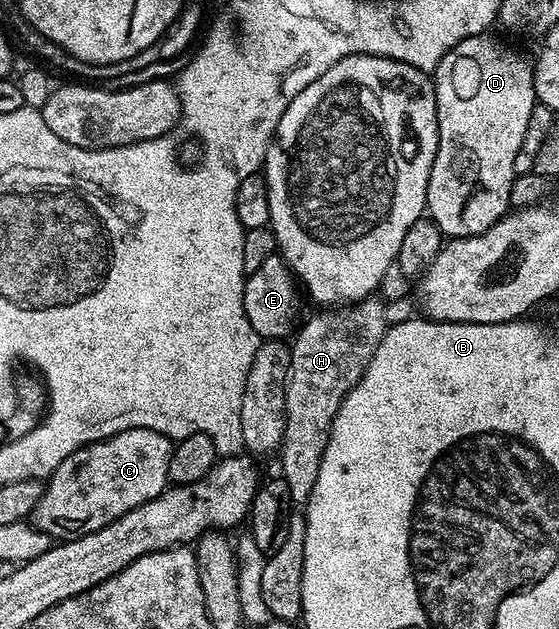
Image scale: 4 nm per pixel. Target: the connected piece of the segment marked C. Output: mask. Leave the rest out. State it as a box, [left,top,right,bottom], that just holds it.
[33,426,173,541]

